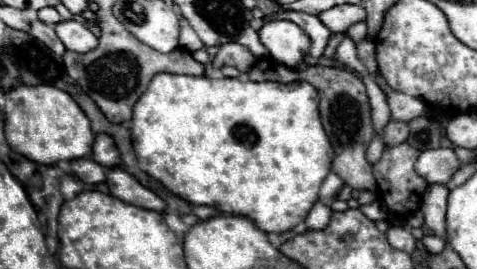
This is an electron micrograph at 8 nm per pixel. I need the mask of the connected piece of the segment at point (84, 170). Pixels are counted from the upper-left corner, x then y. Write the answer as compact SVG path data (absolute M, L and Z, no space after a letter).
M89 157L73 159L69 165L71 165L73 175L77 179L81 179L83 183L87 183L87 185L97 185L97 183L105 181L105 169L99 163L95 163L93 159L89 159Z

